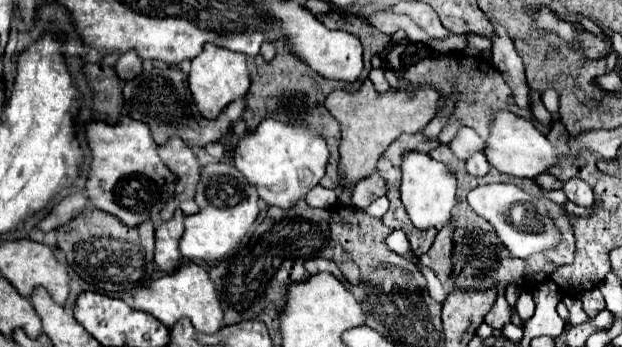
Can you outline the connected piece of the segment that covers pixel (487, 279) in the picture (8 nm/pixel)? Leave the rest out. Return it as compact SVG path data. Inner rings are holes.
M439 146L437 150L431 152L431 158L441 160L445 166L463 166L463 172L457 172L457 206L453 208L453 222L455 222L455 232L453 232L453 276L455 276L455 288L465 288L465 290L487 290L487 288L495 288L497 290L497 300L493 304L493 310L485 316L485 322L491 328L501 330L505 324L511 322L511 314L509 314L509 304L505 300L505 288L507 284L517 284L523 286L521 290L533 292L537 286L541 286L545 280L551 278L555 266L559 264L567 264L573 262L573 252L575 252L575 236L571 230L571 224L567 218L561 220L559 230L561 230L561 246L557 248L557 252L545 252L545 254L535 254L529 258L515 258L497 238L493 226L473 214L473 210L469 210L469 204L465 200L465 194L479 186L479 178L473 178L469 174L465 174L465 162L457 160L453 156L453 152L449 150L449 146Z

